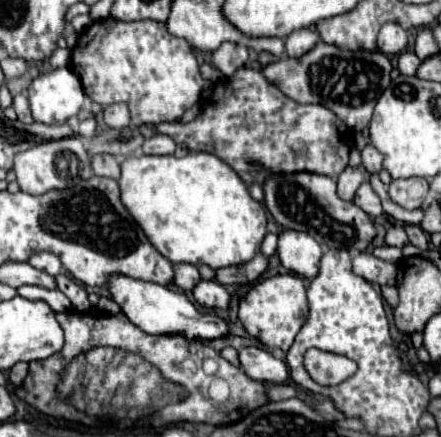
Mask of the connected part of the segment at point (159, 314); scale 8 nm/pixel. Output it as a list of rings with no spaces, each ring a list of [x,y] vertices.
[[[121,274],[109,280],[111,298],[123,308],[127,318],[149,334],[185,334],[185,338],[195,340],[217,340],[231,334],[227,320],[211,312],[201,312],[181,290],[161,286],[157,282],[143,282],[135,278],[125,278]]]

